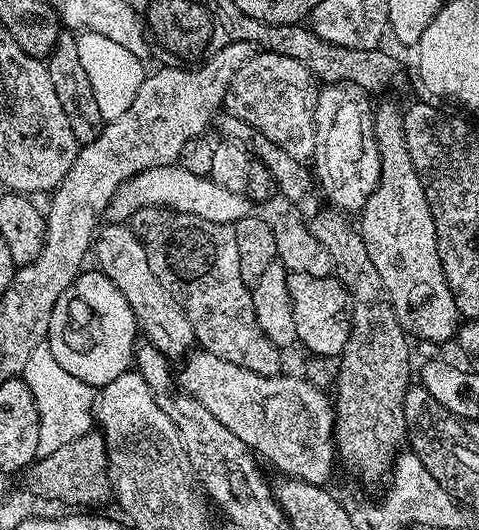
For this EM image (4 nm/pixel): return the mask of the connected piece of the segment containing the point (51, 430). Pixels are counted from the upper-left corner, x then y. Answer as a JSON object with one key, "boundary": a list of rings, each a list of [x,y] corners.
{"boundary":[[[43,345],[32,349],[20,378],[28,385],[28,389],[32,389],[32,397],[36,401],[40,417],[39,456],[54,455],[56,449],[76,441],[91,430],[92,408],[96,403],[95,388],[80,381],[80,377],[72,377],[68,369],[61,367],[60,361],[52,357],[50,346]]]}

